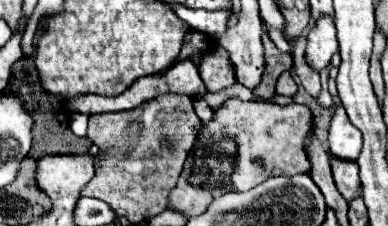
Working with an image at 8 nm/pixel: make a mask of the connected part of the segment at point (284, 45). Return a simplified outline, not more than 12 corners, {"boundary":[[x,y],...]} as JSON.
{"boundary":[[263,21],[276,47],[285,53],[290,52],[291,44],[277,29],[271,28]]}

